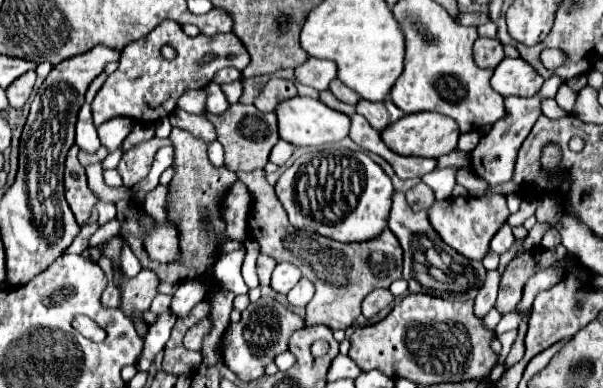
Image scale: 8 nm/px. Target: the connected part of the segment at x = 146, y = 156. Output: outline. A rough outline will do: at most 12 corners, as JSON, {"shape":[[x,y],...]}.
{"shape":[[169,138],[129,148],[117,166],[127,188],[151,170],[155,152]]}

